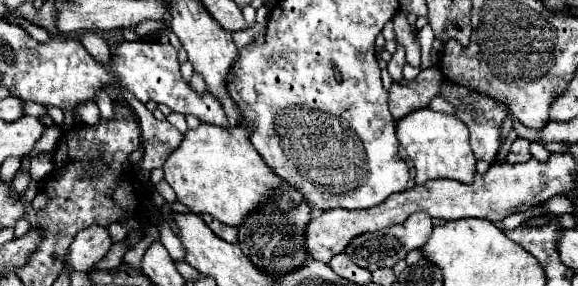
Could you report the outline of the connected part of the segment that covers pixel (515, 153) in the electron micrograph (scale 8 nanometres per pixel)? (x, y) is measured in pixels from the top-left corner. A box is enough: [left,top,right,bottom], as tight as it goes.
[505,137,531,163]

